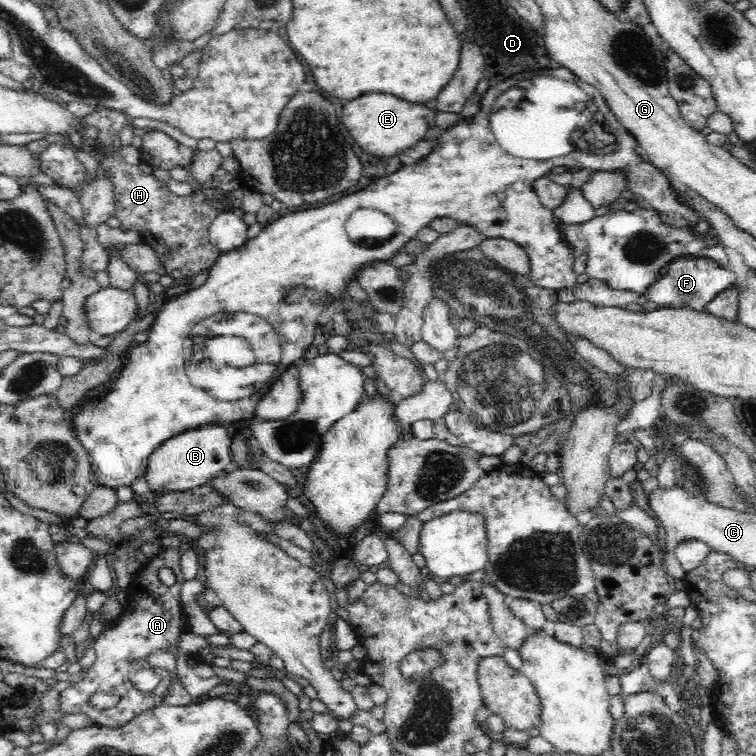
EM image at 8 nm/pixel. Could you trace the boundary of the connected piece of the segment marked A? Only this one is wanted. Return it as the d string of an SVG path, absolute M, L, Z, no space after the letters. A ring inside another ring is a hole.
M163 547L162 550L154 557L148 560L141 568L133 575L131 585L128 587L127 594L129 598L127 603L124 604L124 611L120 614L118 620L110 627L106 627L101 633L94 638L93 650L97 655L93 665L87 670L84 678L77 683L72 683L68 688L60 692L60 712L64 714L85 714L88 718L91 718L100 727L118 728L127 724L141 713L142 710L122 710L121 705L115 705L109 709L95 708L90 705L90 696L94 696L96 692L106 692L106 694L134 694L134 700L136 698L142 698L142 696L136 696L138 689L134 692L132 690L133 684L130 682L130 676L132 672L140 670L140 668L150 668L152 665L147 662L148 656L154 652L154 650L166 650L171 648L176 653L176 644L180 642L180 636L184 632L189 632L189 625L187 624L187 617L183 610L182 602L180 599L180 593L182 585L185 582L182 571L180 570L180 552L176 547ZM160 568L170 568L174 575L176 575L177 582L174 586L165 586L158 578L158 570Z

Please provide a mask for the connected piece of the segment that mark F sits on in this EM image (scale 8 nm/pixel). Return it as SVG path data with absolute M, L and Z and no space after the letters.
M676 258L660 270L658 280L648 288L647 300L656 302L660 307L672 308L676 304L685 304L694 311L702 312L706 304L718 296L724 288L736 285L736 275L726 267L718 266L709 258Z

